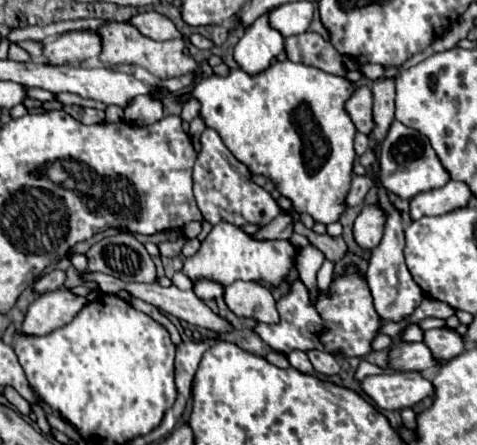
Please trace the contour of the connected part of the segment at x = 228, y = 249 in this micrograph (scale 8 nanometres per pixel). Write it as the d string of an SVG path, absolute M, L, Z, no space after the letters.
M219 223L211 229L211 233L207 235L207 239L201 243L201 249L193 255L193 257L187 257L185 265L183 265L183 273L195 281L199 277L211 277L215 281L219 281L221 285L231 285L233 281L241 279L241 281L257 281L261 283L263 287L275 287L275 285L281 285L289 273L289 267L295 263L295 247L289 243L289 241L255 241L251 235L243 233L239 227L231 225L231 223Z

